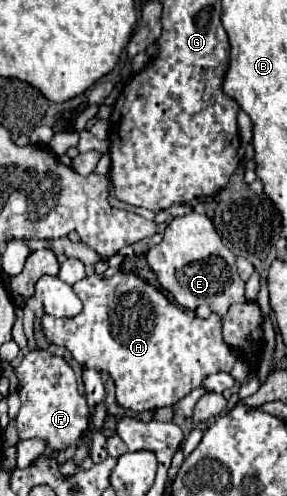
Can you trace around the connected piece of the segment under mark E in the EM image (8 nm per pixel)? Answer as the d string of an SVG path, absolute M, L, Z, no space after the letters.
M196 211L174 217L166 231L162 243L148 251L148 265L158 275L160 285L172 293L178 305L186 309L196 309L198 305L208 305L220 317L228 311L232 303L244 303L244 281L238 275L232 251L222 243L212 221Z

